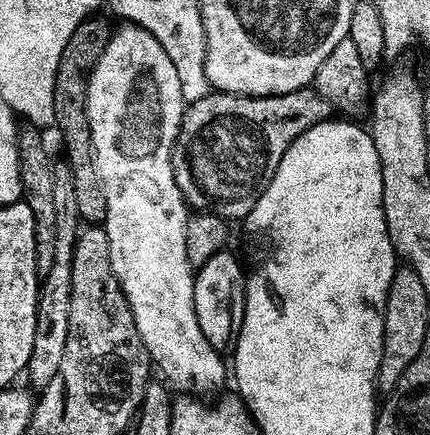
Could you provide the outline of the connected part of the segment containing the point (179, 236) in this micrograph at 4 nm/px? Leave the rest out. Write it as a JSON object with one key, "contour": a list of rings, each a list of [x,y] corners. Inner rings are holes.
{"contour":[[[135,22],[117,27],[104,53],[98,58],[92,77],[88,79],[88,96],[84,100],[84,115],[88,117],[92,139],[92,160],[106,198],[106,218],[103,227],[110,242],[110,266],[120,289],[128,297],[138,334],[151,356],[151,363],[184,394],[216,392],[224,384],[226,364],[221,353],[206,342],[194,314],[193,265],[188,263],[186,234],[189,205],[184,195],[176,191],[172,175],[172,148],[176,145],[186,101],[178,70],[166,50],[146,28]]]}

